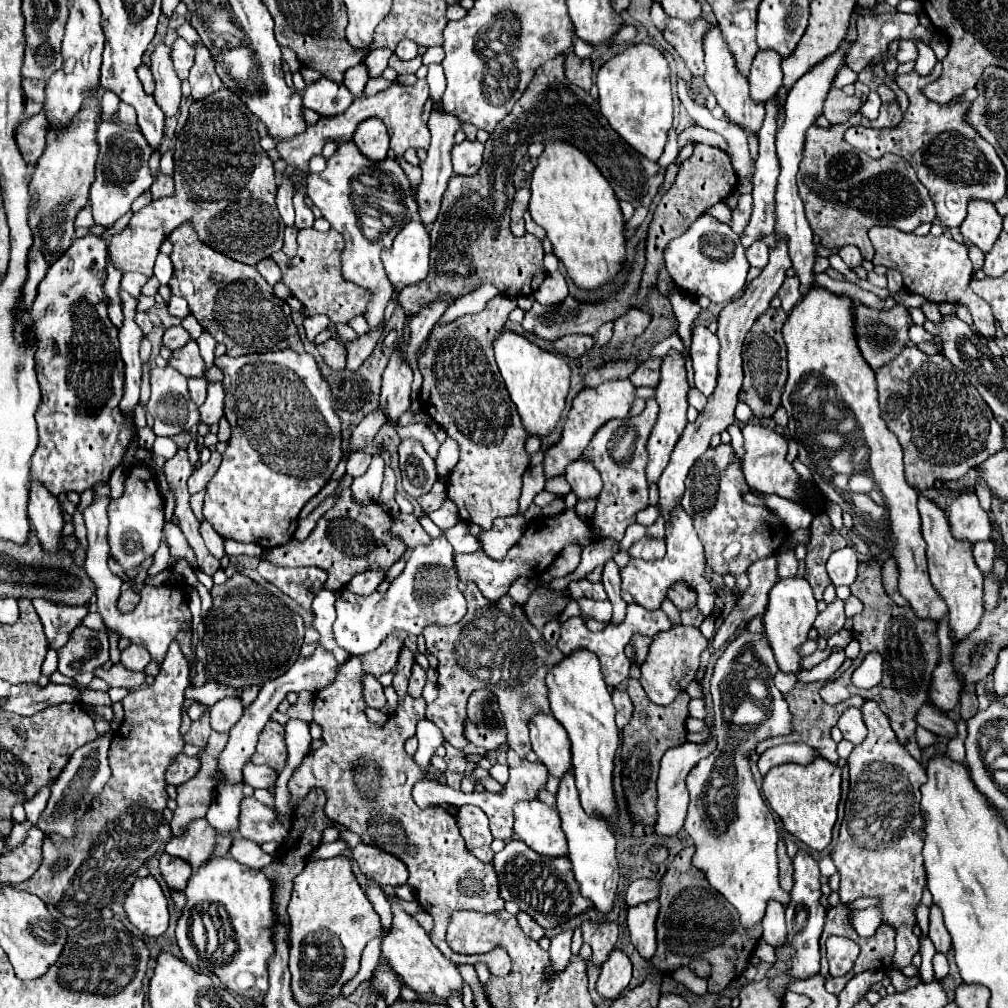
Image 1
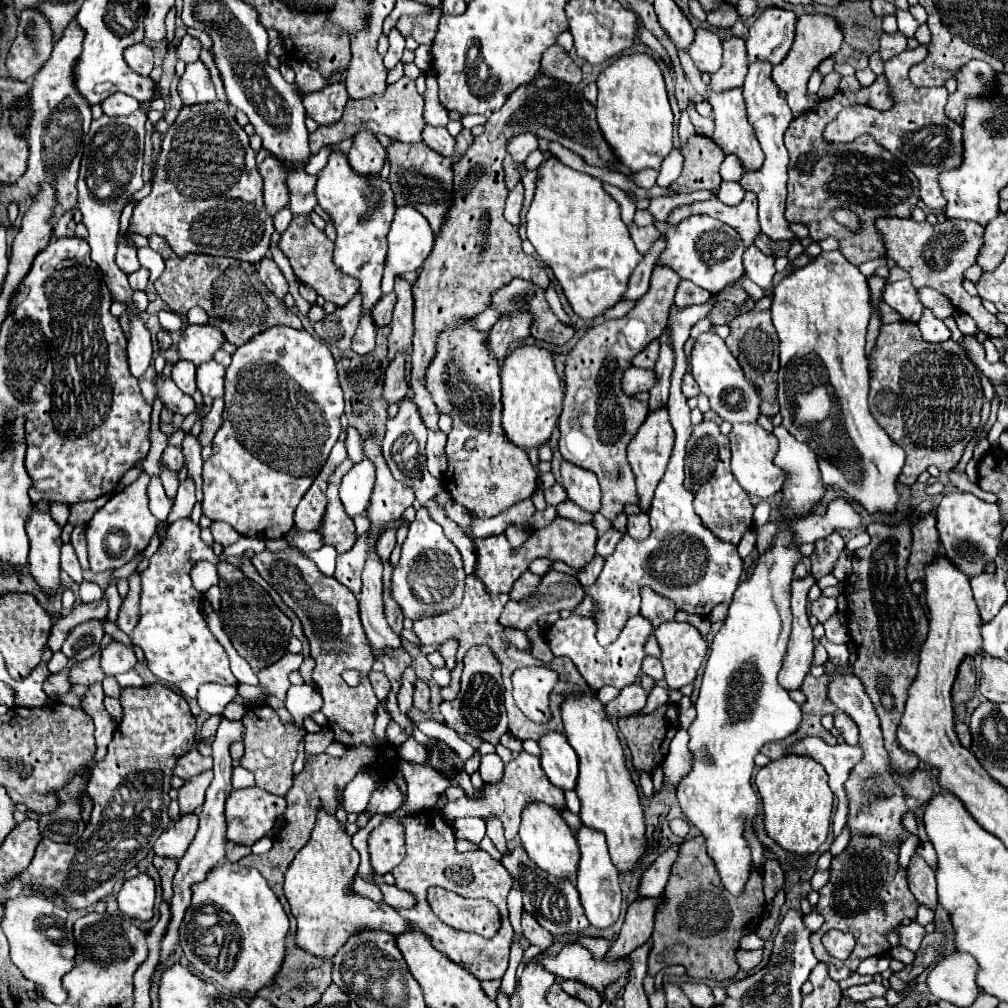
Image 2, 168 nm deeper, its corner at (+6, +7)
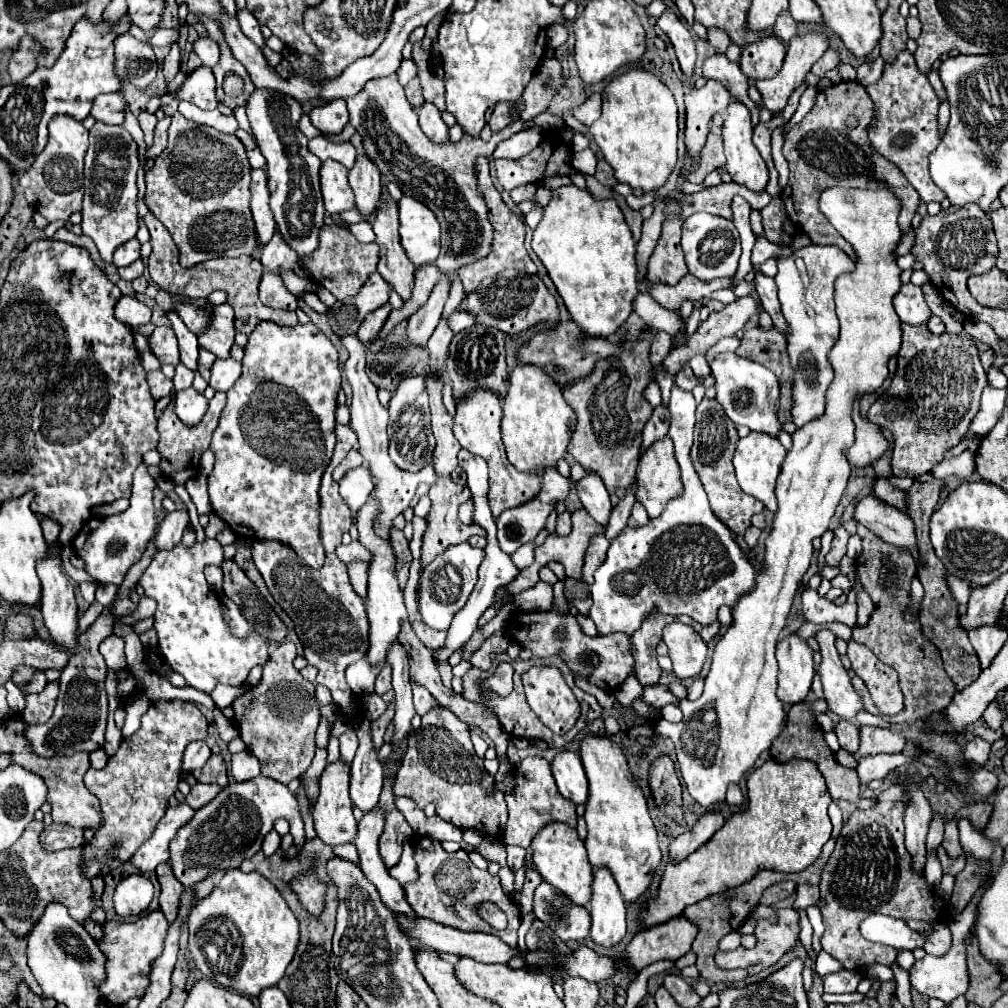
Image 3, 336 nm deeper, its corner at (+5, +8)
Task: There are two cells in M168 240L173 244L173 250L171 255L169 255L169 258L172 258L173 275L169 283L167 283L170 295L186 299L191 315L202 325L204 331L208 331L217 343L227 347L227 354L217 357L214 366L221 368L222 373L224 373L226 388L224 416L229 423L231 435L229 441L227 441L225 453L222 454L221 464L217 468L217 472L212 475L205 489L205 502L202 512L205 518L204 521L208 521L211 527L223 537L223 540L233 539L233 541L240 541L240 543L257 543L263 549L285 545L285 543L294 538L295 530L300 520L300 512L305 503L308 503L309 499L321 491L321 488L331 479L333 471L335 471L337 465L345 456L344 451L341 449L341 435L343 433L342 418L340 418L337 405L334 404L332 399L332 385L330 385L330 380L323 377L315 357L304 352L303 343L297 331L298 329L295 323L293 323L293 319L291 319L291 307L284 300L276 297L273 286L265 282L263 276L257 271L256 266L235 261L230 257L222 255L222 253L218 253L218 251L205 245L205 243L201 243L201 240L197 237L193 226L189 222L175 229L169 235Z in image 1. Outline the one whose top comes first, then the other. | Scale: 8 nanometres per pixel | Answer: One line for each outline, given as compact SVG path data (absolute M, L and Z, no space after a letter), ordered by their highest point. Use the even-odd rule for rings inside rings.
M189 222L180 225L168 238L173 244L173 275L167 286L170 295L187 300L190 313L211 337L225 345L230 357L293 349L304 352L298 329L291 319L291 307L276 297L256 266L240 263L201 243Z
M291 348L266 353L252 353L235 358L226 354L217 357L214 366L221 368L222 373L224 373L226 388L224 416L229 423L231 435L229 441L227 441L225 453L222 454L221 464L217 468L217 472L212 475L205 489L205 502L202 512L205 518L204 521L208 521L211 527L223 537L223 540L233 539L233 541L240 541L240 543L257 543L263 549L285 545L285 543L294 538L295 530L300 520L300 512L305 503L308 503L309 499L321 491L321 488L331 479L333 471L335 471L337 465L345 456L344 451L341 449L342 418L340 418L337 405L334 404L332 399L332 385L330 385L330 380L323 377L313 355L309 355L306 352L297 353Z

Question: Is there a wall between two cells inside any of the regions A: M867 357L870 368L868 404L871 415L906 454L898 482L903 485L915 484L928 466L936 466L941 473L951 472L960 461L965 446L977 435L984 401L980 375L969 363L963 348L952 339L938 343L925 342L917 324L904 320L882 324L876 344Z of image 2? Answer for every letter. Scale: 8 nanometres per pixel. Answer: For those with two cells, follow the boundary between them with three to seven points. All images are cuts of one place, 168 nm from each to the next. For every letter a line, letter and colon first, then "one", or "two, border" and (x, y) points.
A: one

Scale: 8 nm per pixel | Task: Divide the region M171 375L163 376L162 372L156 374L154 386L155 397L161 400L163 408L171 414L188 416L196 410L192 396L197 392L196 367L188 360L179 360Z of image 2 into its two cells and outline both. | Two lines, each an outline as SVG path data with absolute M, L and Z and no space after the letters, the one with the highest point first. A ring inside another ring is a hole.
M179 360L174 366L170 376L184 394L192 397L198 389L195 364L188 360Z
M161 373L156 374L154 386L156 388L155 397L161 400L163 408L166 408L171 414L181 414L185 417L193 413L197 407L194 399L179 389L172 376L163 376Z

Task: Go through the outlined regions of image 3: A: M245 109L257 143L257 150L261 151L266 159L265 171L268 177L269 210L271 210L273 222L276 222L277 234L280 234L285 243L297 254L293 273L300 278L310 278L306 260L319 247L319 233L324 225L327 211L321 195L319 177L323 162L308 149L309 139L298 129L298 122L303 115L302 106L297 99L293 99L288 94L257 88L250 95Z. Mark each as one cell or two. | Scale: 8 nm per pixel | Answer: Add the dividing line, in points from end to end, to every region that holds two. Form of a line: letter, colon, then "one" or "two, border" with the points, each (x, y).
A: one

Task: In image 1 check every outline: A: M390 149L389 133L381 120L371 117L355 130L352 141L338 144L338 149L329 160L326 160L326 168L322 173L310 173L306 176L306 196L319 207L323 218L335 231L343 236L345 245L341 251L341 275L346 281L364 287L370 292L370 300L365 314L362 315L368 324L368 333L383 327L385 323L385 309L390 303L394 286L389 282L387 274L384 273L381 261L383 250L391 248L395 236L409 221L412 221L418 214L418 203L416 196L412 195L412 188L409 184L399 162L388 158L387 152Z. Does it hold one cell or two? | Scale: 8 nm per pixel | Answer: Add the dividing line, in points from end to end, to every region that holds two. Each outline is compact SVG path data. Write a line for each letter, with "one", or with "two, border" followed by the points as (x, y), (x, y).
A: two, border (352, 140), (356, 148), (367, 158), (373, 161), (387, 158)

